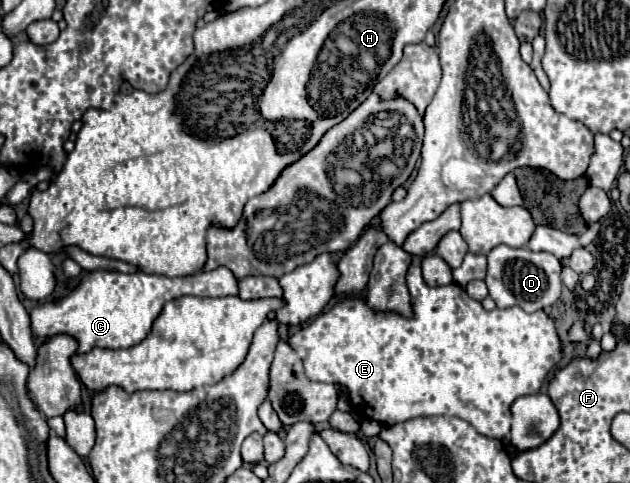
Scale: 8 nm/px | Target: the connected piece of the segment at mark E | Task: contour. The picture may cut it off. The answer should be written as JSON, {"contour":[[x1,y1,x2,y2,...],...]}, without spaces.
{"contour":[[416,265,408,269,408,289,414,319,404,319,396,313,374,313,362,299,346,297,294,333,288,343,300,355,306,375,312,381,348,387,352,407,382,425,416,417,450,415,466,419,480,435,494,439,508,435,512,423,510,403,516,397,536,393,546,373,562,357,554,321,544,311,524,313,518,307,486,311,480,301,470,299,456,283,444,287,426,285]]}

